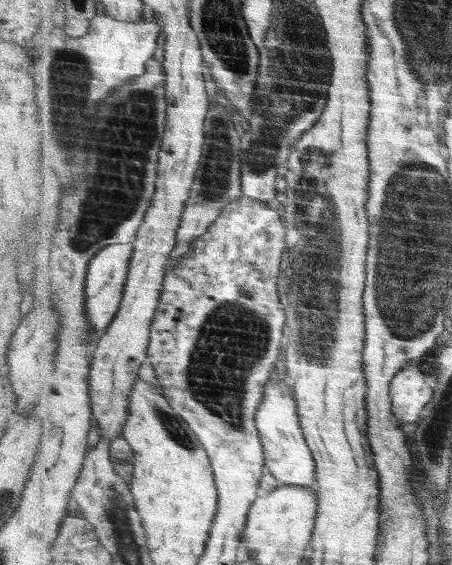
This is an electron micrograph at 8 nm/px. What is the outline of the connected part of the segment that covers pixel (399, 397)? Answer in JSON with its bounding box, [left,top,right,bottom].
[391,364,436,423]

